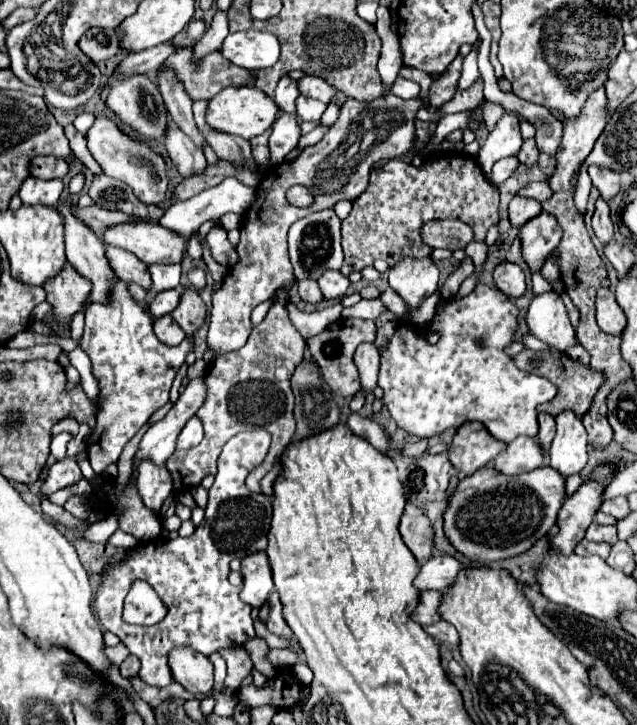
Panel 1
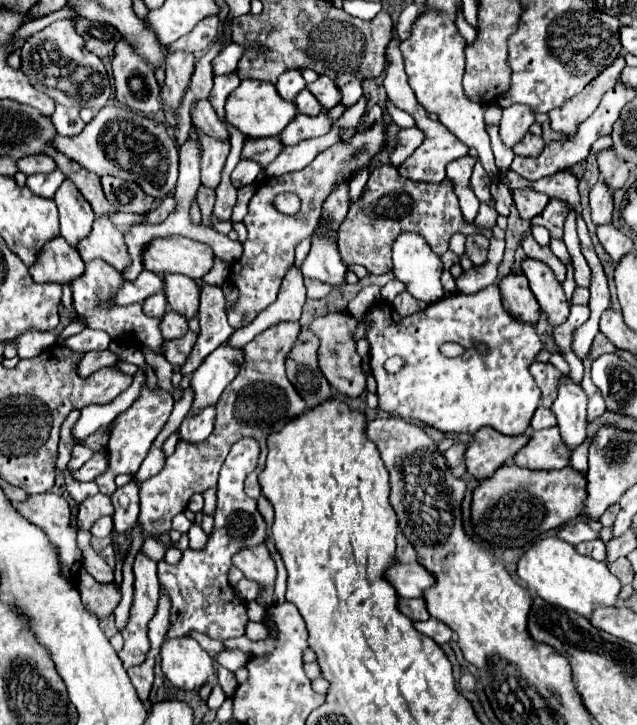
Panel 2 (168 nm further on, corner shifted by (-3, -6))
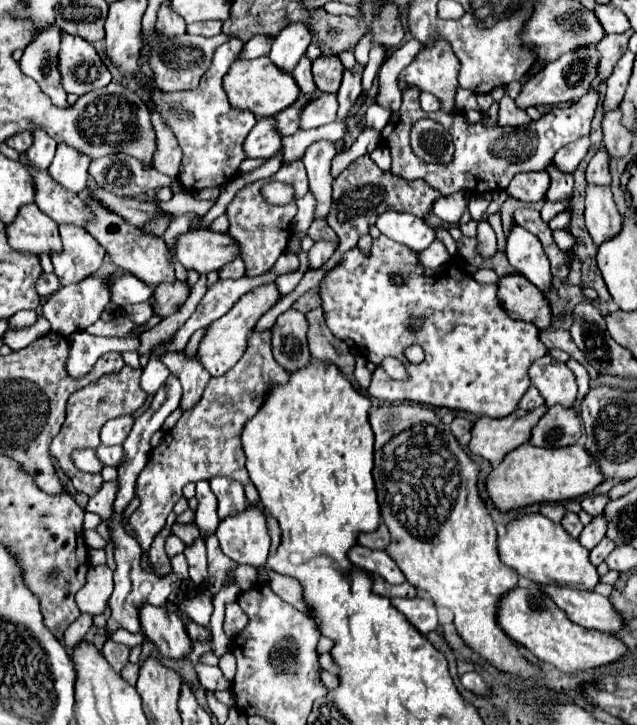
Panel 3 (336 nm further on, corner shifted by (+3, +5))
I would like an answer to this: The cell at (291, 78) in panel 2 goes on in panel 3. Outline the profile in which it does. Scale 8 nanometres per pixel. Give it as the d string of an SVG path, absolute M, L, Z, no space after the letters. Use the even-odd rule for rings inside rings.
M292 23L286 29L282 29L282 33L274 39L268 57L278 69L292 73L292 69L296 67L296 61L300 61L300 57L306 53L310 39L312 35L308 25Z

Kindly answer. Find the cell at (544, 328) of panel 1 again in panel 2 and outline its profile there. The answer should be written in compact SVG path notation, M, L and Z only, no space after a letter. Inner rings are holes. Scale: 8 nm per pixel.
M524 258L522 260L522 274L530 282L530 290L534 292L542 312L548 316L552 326L562 324L568 318L570 304L564 296L562 284L556 280L554 272L546 268L542 260L534 258Z

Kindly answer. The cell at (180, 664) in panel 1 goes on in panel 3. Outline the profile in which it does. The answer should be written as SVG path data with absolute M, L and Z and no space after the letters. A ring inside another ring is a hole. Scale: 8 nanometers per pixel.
M144 605L140 609L140 625L144 635L156 645L160 657L182 661L190 655L192 641L176 613L168 613L164 607Z

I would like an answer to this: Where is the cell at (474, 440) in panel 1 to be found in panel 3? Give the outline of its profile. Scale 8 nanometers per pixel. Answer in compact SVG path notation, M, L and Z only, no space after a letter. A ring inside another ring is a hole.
M516 409L502 419L480 417L472 427L472 439L468 443L470 453L484 457L492 467L500 465L504 455L520 447L530 439L532 427L538 423L540 411Z

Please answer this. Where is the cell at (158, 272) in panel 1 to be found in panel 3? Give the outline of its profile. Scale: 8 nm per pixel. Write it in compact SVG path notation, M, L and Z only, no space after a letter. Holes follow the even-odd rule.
M112 275L106 277L88 277L76 285L60 287L46 303L44 303L44 317L50 321L52 331L68 337L68 333L74 333L76 329L84 331L92 323L100 319L100 315L106 311L106 307L112 303L108 285L112 281Z

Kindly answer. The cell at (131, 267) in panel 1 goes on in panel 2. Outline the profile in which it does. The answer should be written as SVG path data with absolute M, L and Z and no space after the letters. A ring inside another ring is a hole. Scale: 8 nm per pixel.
M108 218L94 220L90 234L78 242L78 254L84 262L94 258L106 260L118 272L122 272L130 264L124 236Z

